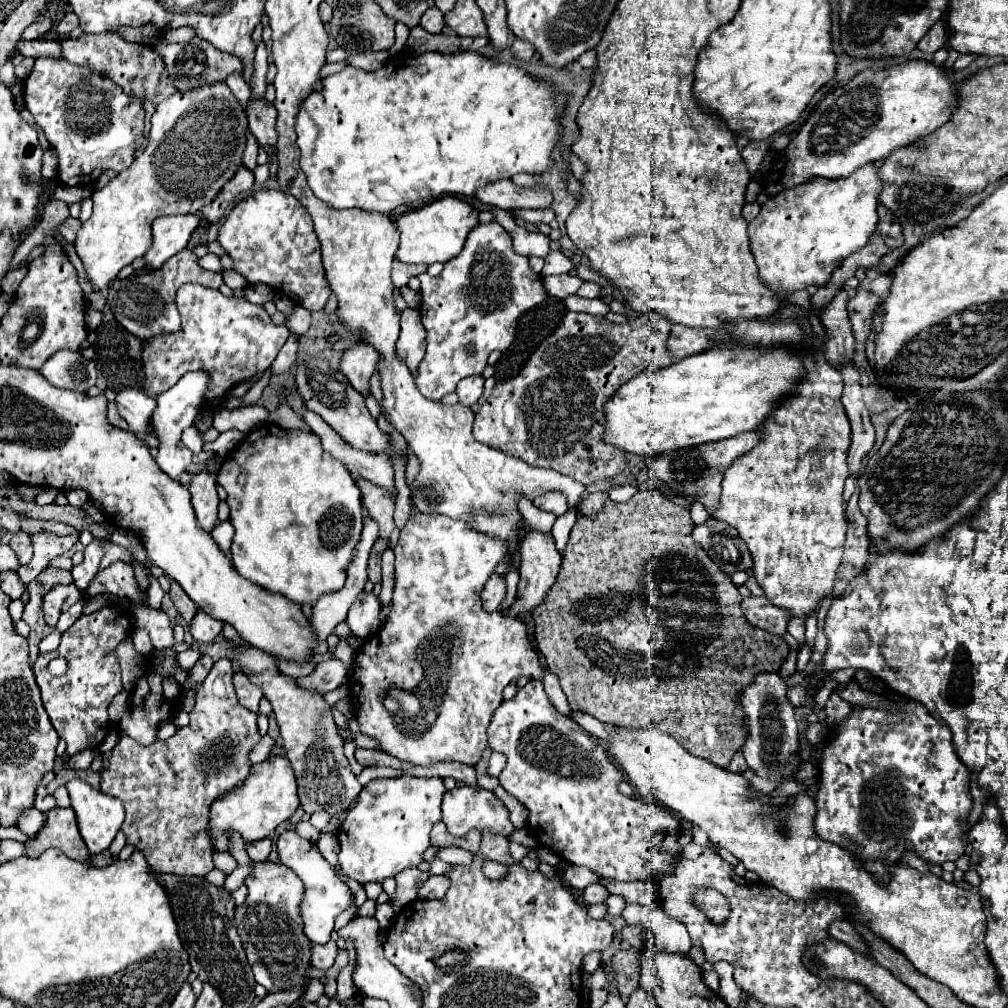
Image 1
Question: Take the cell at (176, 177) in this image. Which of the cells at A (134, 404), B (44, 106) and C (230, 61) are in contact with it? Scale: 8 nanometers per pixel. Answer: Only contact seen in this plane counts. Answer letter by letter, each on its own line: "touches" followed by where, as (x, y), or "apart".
A: apart
B: touches (128, 166)
C: touches (201, 85)

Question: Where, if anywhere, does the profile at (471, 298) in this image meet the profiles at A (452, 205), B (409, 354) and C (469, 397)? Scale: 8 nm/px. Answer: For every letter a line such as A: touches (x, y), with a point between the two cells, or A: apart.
A: touches (464, 244)
B: touches (425, 340)
C: touches (464, 378)

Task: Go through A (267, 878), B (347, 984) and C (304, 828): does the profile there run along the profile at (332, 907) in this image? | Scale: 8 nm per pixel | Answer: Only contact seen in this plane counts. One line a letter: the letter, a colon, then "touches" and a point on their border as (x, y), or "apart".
A: touches (302, 900)
B: apart
C: touches (303, 837)

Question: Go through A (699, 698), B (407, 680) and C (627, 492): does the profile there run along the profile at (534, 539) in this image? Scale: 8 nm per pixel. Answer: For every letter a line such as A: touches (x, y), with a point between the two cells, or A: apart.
A: touches (548, 592)
B: touches (521, 619)
C: apart

